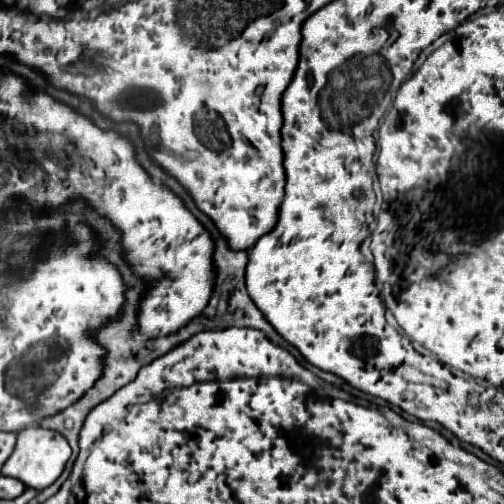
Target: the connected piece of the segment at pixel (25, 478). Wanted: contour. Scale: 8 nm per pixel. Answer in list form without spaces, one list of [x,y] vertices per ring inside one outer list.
[[[25,427],[17,435],[15,451],[11,453],[11,457],[3,465],[1,475],[15,477],[15,479],[23,481],[27,487],[45,489],[63,473],[69,457],[71,457],[69,441],[59,431],[51,431],[51,429],[45,429],[45,427]]]

